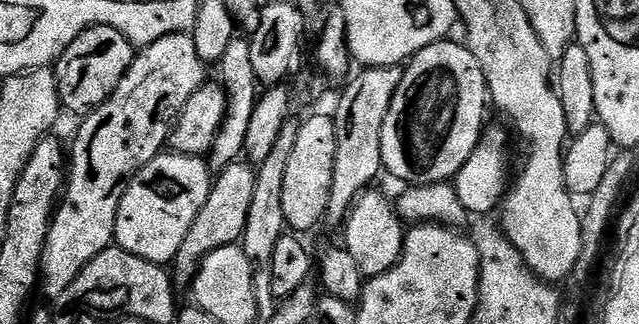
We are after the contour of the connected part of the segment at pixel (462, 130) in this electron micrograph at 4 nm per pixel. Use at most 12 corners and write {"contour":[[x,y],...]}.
{"contour":[[446,38],[402,71],[381,163],[452,181],[487,124],[485,75]]}

